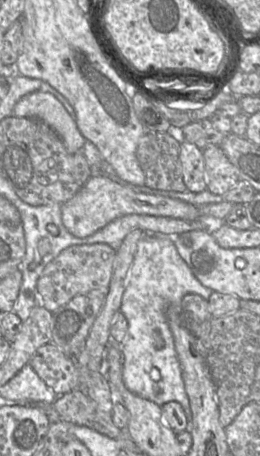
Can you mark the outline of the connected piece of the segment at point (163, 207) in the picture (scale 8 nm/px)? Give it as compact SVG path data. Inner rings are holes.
M101 174L91 175L83 187L61 205L63 225L70 234L78 238L88 237L116 218L129 214L164 216L187 221L200 218L200 210L193 204L165 196L138 192Z

